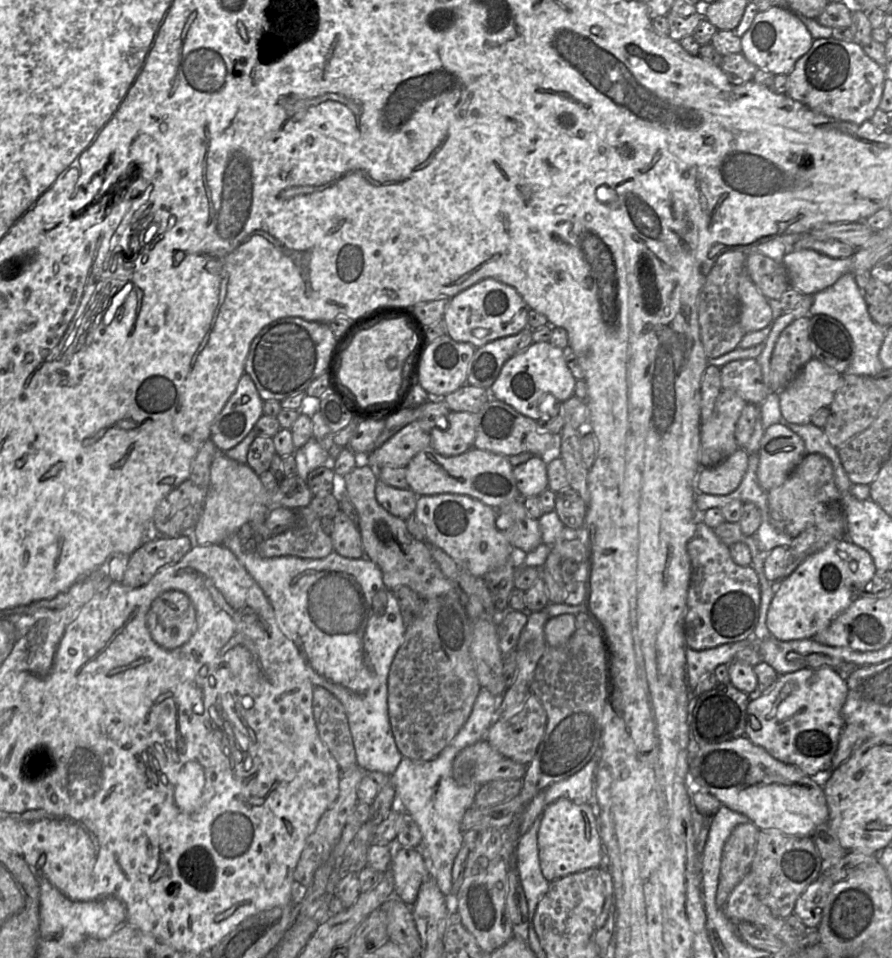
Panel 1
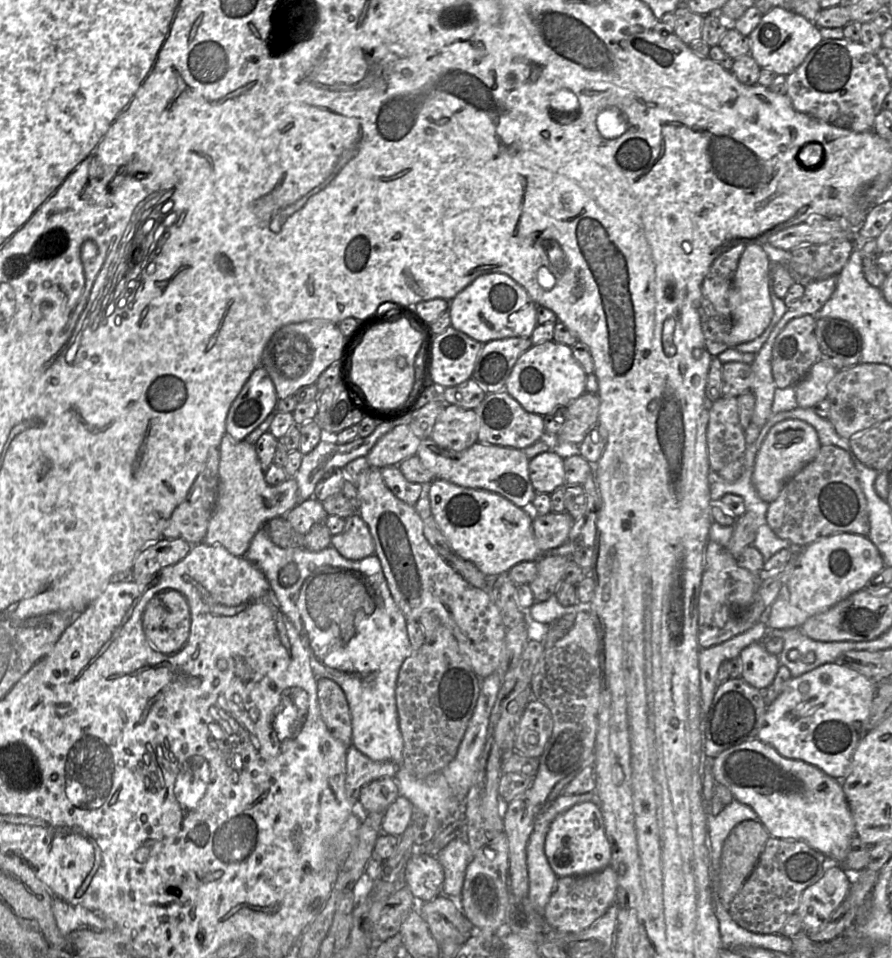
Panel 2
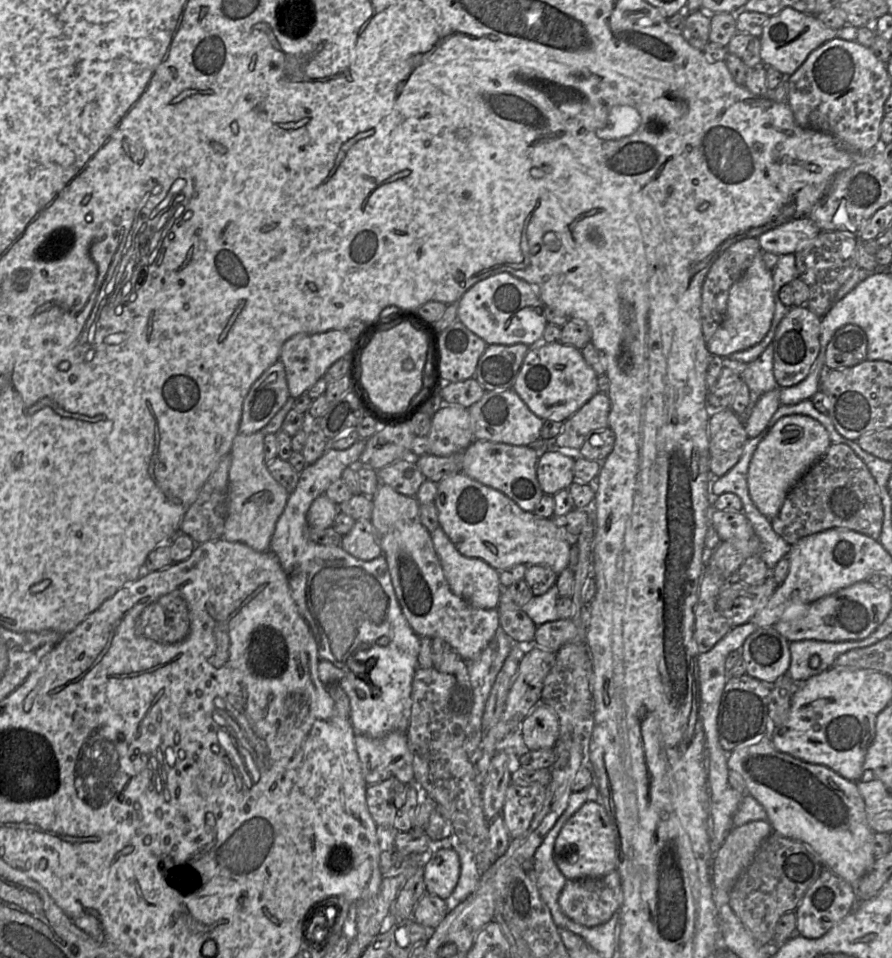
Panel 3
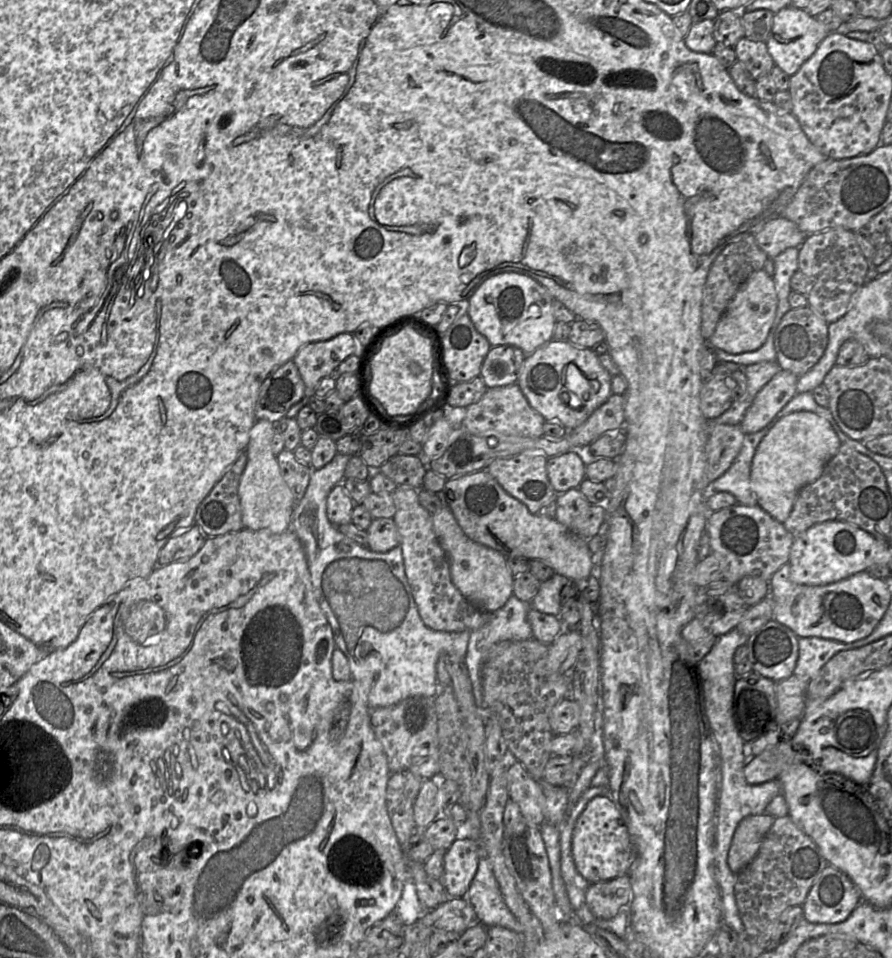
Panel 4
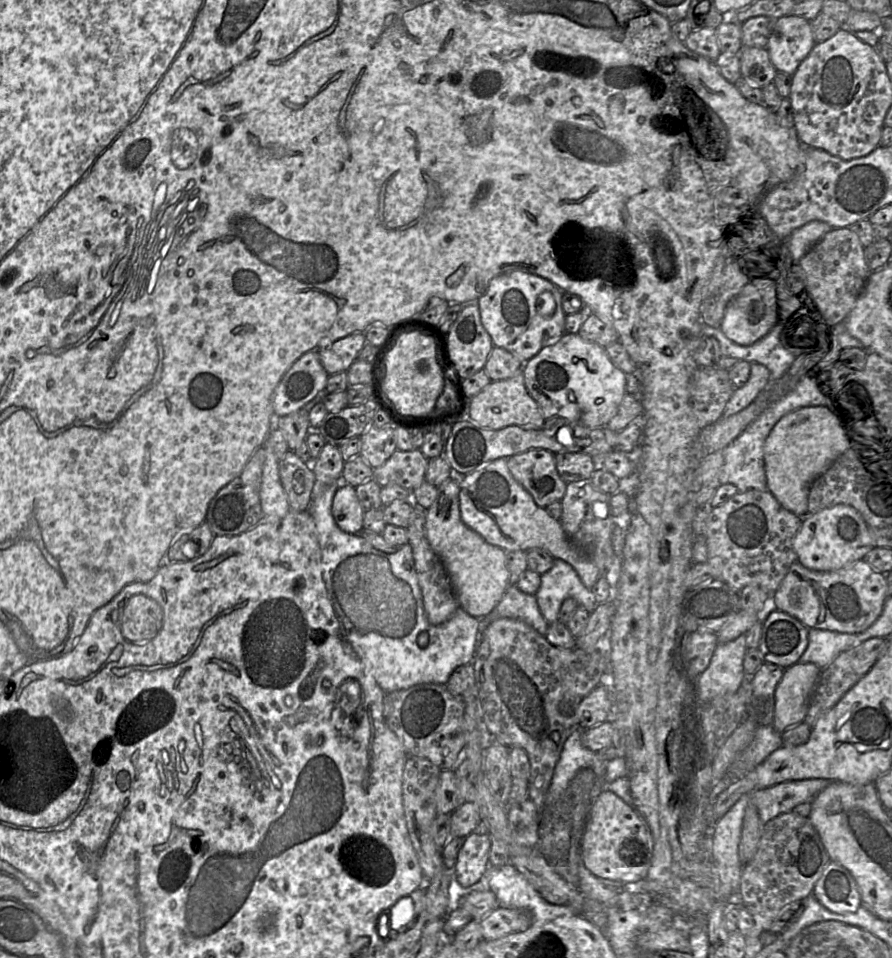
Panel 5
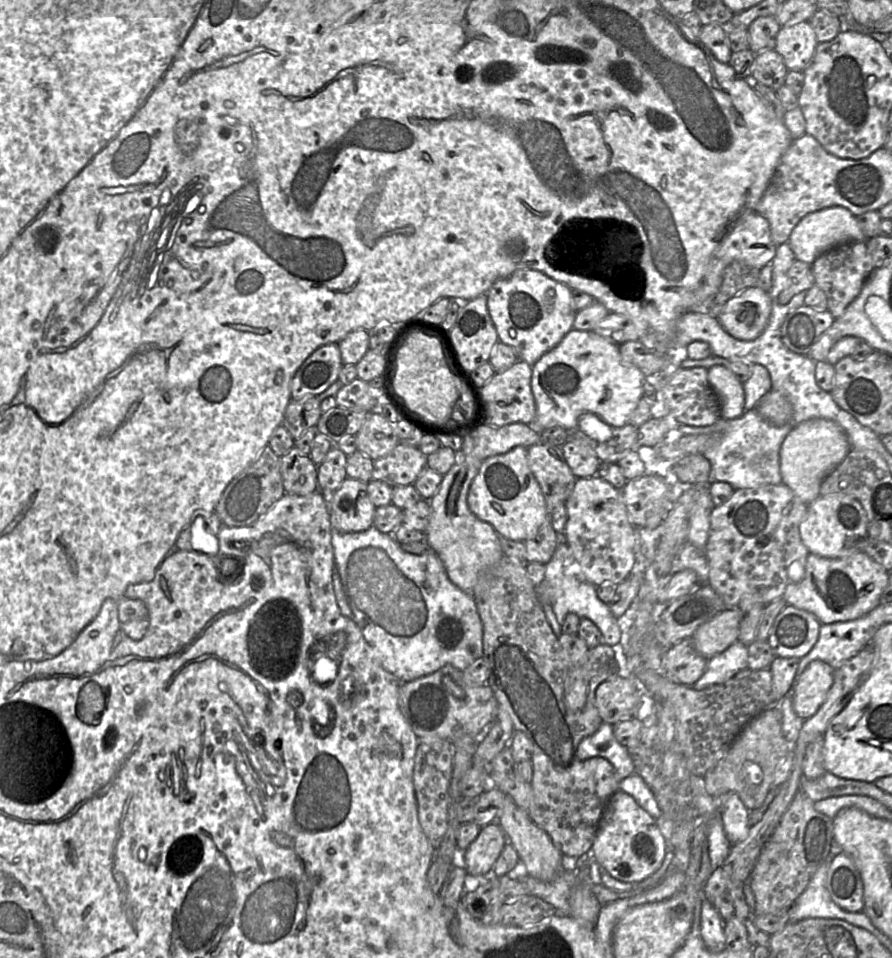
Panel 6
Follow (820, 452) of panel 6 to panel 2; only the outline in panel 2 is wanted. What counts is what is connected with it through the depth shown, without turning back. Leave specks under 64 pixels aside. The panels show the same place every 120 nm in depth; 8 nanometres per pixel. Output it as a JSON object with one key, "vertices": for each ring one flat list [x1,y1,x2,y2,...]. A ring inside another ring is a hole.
{"vertices":[[788,419,774,425,767,433,756,455,752,484,759,497,767,504,779,495,784,484,811,462,821,448,816,430,798,419]]}

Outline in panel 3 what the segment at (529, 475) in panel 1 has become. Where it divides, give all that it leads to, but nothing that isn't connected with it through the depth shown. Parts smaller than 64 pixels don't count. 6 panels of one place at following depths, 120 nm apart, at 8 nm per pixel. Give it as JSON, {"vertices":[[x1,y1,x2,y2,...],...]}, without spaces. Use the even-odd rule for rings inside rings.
{"vertices":[[543,450,536,466,537,479,545,494,554,495,568,489,575,481,573,457,557,451]]}

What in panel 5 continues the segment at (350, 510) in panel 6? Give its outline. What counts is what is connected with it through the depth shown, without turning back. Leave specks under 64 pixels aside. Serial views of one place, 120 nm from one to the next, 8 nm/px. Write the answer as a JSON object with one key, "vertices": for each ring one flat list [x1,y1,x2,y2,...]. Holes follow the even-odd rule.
{"vertices":[[341,483,332,502,332,515,337,526,349,534,361,533,365,509,356,495,356,487]]}

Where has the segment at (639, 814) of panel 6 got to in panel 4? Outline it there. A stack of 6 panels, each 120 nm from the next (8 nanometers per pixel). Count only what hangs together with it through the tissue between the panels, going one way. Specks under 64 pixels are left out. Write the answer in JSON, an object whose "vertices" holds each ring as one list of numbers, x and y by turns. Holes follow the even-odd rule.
{"vertices":[[604,796,592,799,578,817,571,848,578,872,590,883,627,875,638,853,618,807,610,798]]}

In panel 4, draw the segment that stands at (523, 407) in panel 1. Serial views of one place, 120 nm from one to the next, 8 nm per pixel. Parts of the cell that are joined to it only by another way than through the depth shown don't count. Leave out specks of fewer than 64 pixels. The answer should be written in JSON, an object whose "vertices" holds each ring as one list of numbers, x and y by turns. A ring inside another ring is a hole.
{"vertices":[[551,340,526,356,517,383,530,406,546,421,560,422,572,430,584,423,610,397,611,381,612,375,602,366,593,349,580,348,568,340]]}

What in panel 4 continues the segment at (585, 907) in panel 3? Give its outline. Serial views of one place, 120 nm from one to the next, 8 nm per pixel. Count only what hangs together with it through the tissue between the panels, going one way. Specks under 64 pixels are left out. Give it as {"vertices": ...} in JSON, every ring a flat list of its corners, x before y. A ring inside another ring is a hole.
{"vertices":[[627,875,594,882,585,894,588,908,599,919,611,919,628,906,631,899,631,884]]}

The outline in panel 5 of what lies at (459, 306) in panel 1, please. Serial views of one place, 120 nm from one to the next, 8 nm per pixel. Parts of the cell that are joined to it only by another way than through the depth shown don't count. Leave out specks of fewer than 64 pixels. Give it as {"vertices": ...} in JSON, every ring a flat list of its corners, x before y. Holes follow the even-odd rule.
{"vertices":[[513,270,492,278,477,305,481,323,494,346,508,350,525,363,565,333,562,296,563,292,547,279]]}

